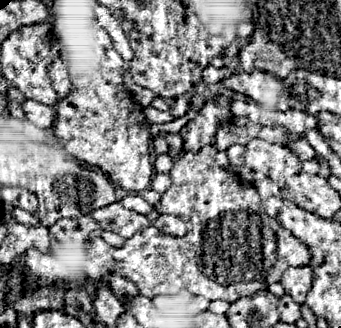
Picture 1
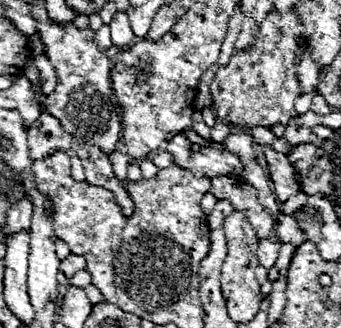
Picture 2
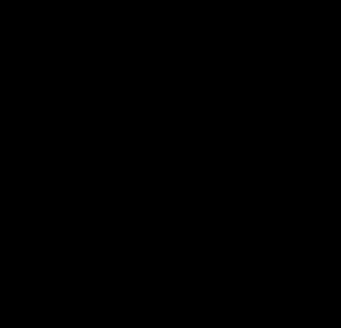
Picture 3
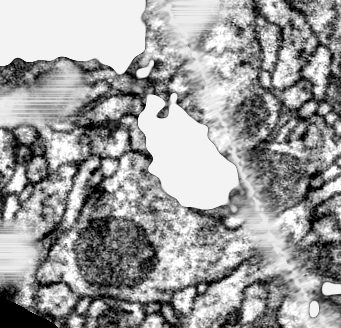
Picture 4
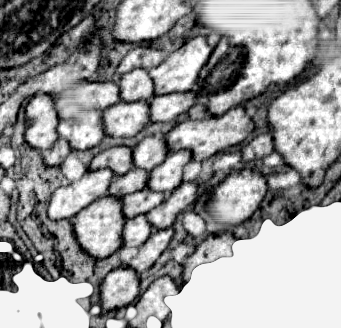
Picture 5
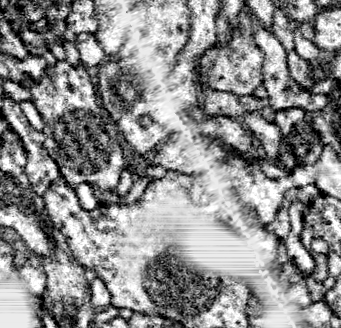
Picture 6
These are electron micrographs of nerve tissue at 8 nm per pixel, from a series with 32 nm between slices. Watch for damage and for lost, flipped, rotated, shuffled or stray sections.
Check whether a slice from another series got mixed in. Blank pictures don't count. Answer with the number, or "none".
5

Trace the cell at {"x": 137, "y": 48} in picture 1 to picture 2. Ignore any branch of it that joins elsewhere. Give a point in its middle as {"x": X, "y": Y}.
{"x": 260, "y": 87}

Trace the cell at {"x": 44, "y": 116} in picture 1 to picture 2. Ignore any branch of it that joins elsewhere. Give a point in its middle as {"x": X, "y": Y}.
{"x": 122, "y": 33}

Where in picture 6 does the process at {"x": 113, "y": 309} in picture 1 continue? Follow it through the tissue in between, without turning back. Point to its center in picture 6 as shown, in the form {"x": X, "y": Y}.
{"x": 33, "y": 278}

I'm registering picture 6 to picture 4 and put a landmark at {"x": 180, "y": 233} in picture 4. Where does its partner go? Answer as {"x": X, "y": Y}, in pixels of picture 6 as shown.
{"x": 130, "y": 234}

